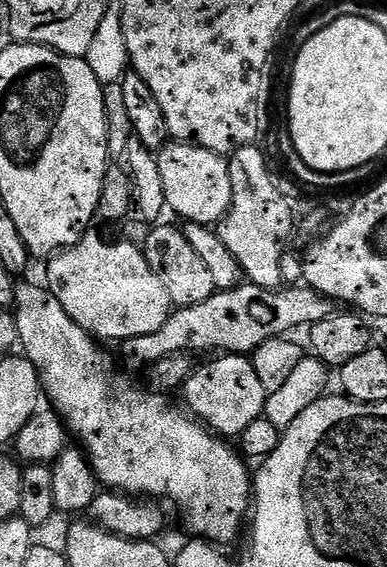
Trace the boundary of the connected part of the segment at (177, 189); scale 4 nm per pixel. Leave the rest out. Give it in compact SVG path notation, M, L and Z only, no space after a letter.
M169 141L156 154L158 172L162 172L164 205L185 223L215 227L228 215L232 203L228 158L189 142Z

